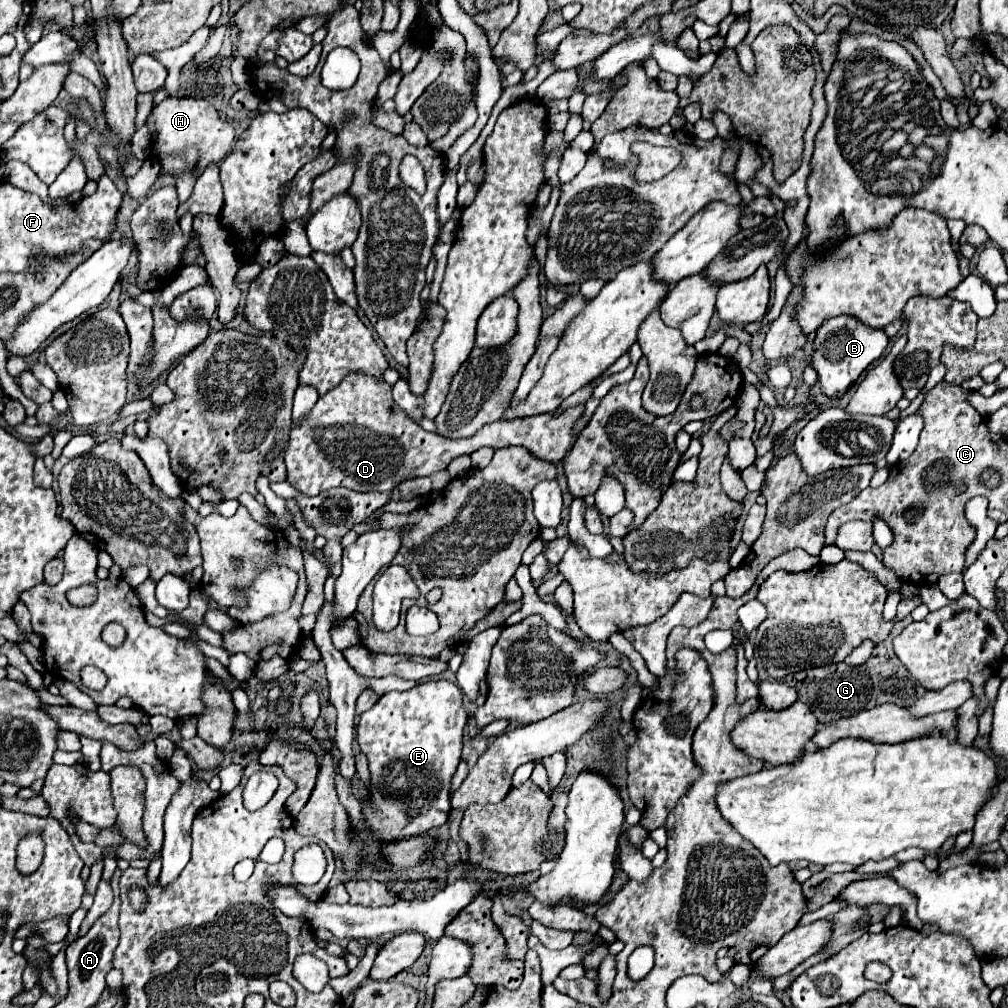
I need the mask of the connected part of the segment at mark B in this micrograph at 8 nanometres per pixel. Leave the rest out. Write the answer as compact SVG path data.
M836 316L826 320L816 330L816 338L812 342L812 368L818 374L822 394L828 398L840 398L858 380L858 376L884 354L886 346L888 336L884 330L868 328L852 316Z

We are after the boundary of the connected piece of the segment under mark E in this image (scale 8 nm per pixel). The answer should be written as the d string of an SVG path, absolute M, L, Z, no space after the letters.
M426 680L408 692L388 692L378 698L378 702L360 714L356 740L360 750L368 758L370 770L370 800L362 810L364 826L376 838L376 858L384 860L384 846L400 838L410 838L422 834L430 828L442 826L452 810L450 804L450 784L462 754L462 734L468 720L464 708L462 690L448 680Z

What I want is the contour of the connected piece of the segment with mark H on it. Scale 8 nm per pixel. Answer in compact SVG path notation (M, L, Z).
M168 96L164 102L160 102L150 118L148 118L148 128L154 134L152 142L154 142L154 154L162 156L162 154L178 154L184 152L186 148L198 146L200 148L200 158L198 158L198 166L194 170L196 176L200 176L200 172L204 172L204 168L212 162L220 162L230 150L232 150L232 142L234 142L234 128L228 120L220 118L218 110L206 102L206 100L198 100L198 98L172 98Z

